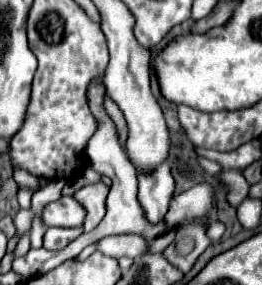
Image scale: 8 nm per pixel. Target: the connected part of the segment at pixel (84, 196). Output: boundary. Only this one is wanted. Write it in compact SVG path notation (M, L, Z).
M95 183L95 185L87 185L83 189L79 189L75 193L75 197L83 203L83 207L87 209L87 217L85 217L85 225L83 231L91 231L95 229L101 219L105 217L105 199L107 199L109 187L103 183Z

